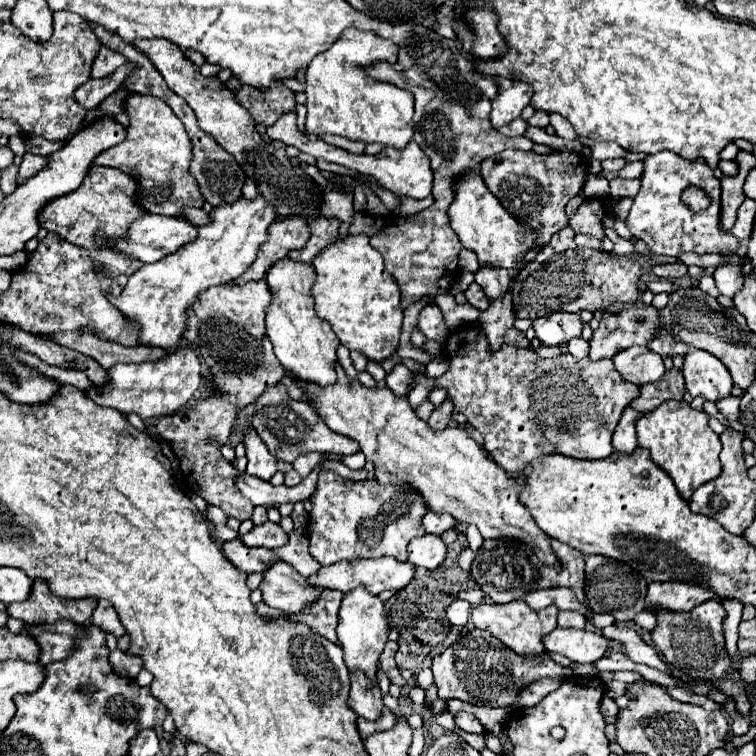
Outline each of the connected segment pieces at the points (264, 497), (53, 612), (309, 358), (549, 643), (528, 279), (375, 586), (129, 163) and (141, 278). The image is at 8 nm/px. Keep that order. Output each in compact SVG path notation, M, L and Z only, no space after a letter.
M247 472L239 474L235 478L235 486L241 490L241 494L245 498L249 498L253 504L283 504L283 502L299 502L299 500L307 500L317 484L317 472L311 472L307 476L307 480L303 480L301 484L287 488L287 486L271 486L265 480L253 478Z
M35 580L31 596L21 604L7 604L11 618L19 618L27 624L51 624L55 620L71 620L83 624L95 610L95 598L59 598L49 590L45 580Z
M283 258L271 266L265 280L273 294L271 306L267 308L267 336L273 342L275 356L281 362L283 370L295 374L301 380L319 386L331 386L337 380L335 368L339 338L327 320L319 318L315 312L315 300L311 294L311 288L315 284L315 268Z
M555 628L543 636L543 644L547 652L559 652L577 664L595 662L607 650L607 640L601 634L575 628Z
M567 226L559 230L547 246L517 274L513 280L513 306L517 318L539 318L551 312L579 312L579 310L607 310L615 302L635 302L639 296L637 280L641 276L641 262L629 256L619 258L611 252L579 248L573 242L573 230Z
M391 556L385 558L377 558L377 560L353 560L353 562L337 562L331 566L323 566L319 570L319 574L313 574L307 578L307 582L317 588L317 590L341 590L341 592L351 592L357 586L367 588L371 594L379 594L383 590L401 590L409 584L409 580L413 578L415 566L409 562L399 562Z
M131 94L127 98L127 112L131 124L127 128L127 138L101 152L95 164L121 168L123 172L131 172L141 182L139 204L151 214L181 214L185 208L203 208L205 200L195 184L195 176L191 176L191 140L181 124L181 120L171 112L171 108L155 98Z
M257 196L255 200L241 200L221 204L211 212L211 224L199 226L195 242L185 244L171 256L155 264L139 268L119 296L109 296L123 316L139 324L139 344L159 346L165 350L177 348L187 328L187 310L211 286L227 284L249 270L257 258L257 250L267 242L267 228L275 220L271 202Z

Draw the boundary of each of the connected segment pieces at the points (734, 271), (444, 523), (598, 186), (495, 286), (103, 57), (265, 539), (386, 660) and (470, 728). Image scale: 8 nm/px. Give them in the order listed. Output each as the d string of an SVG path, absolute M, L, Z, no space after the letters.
M727 262L727 264L719 266L719 268L715 270L713 278L715 278L715 282L717 282L719 292L725 294L725 296L729 296L729 298L733 298L737 292L743 290L745 276L743 276L739 264L731 264L731 262Z
M427 512L423 516L423 526L431 534L441 534L441 532L453 529L455 523L455 519L446 513L437 514L435 512Z
M589 173L583 188L586 198L606 198L609 196L609 181L604 177Z
M481 266L475 274L475 282L485 290L485 294L491 300L499 298L509 288L509 276L507 276L507 270L503 270L503 268Z
M101 46L99 54L97 54L97 58L95 58L91 76L93 76L93 78L107 76L107 74L115 72L121 64L125 64L125 60L123 60L123 56L119 56L119 52L111 52L109 48L103 48L103 46Z
M265 522L261 526L255 526L251 532L247 532L243 538L243 544L247 546L263 546L263 548L279 548L287 544L289 536L283 532L283 528L275 522Z
M387 642L387 644L385 644L385 650L383 650L383 654L381 654L381 664L379 664L379 666L381 666L381 670L389 676L389 680L391 680L393 684L405 688L405 686L407 686L407 680L403 680L401 674L399 674L399 668L397 668L397 664L395 664L395 652L397 652L397 642Z
M459 712L459 714L455 716L455 724L457 724L461 730L465 730L465 732L473 732L473 734L483 734L483 732L485 732L483 724L481 724L473 714Z

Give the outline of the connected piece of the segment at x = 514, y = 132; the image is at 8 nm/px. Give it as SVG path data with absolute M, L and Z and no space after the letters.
M517 118L511 122L511 126L503 126L499 132L505 136L521 136L527 130L527 122L523 118Z

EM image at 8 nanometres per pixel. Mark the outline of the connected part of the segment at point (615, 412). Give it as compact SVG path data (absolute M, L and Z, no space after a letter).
M479 322L469 326L467 332L451 334L445 344L445 354L449 358L449 370L435 378L435 388L447 390L447 398L453 402L453 410L465 414L467 422L483 434L485 448L509 474L523 472L533 460L547 454L561 454L581 460L599 460L611 456L611 434L621 418L621 412L633 398L639 396L639 386L623 380L611 360L591 360L589 356L577 360L571 354L541 358L529 348L515 348L507 344L491 352Z

